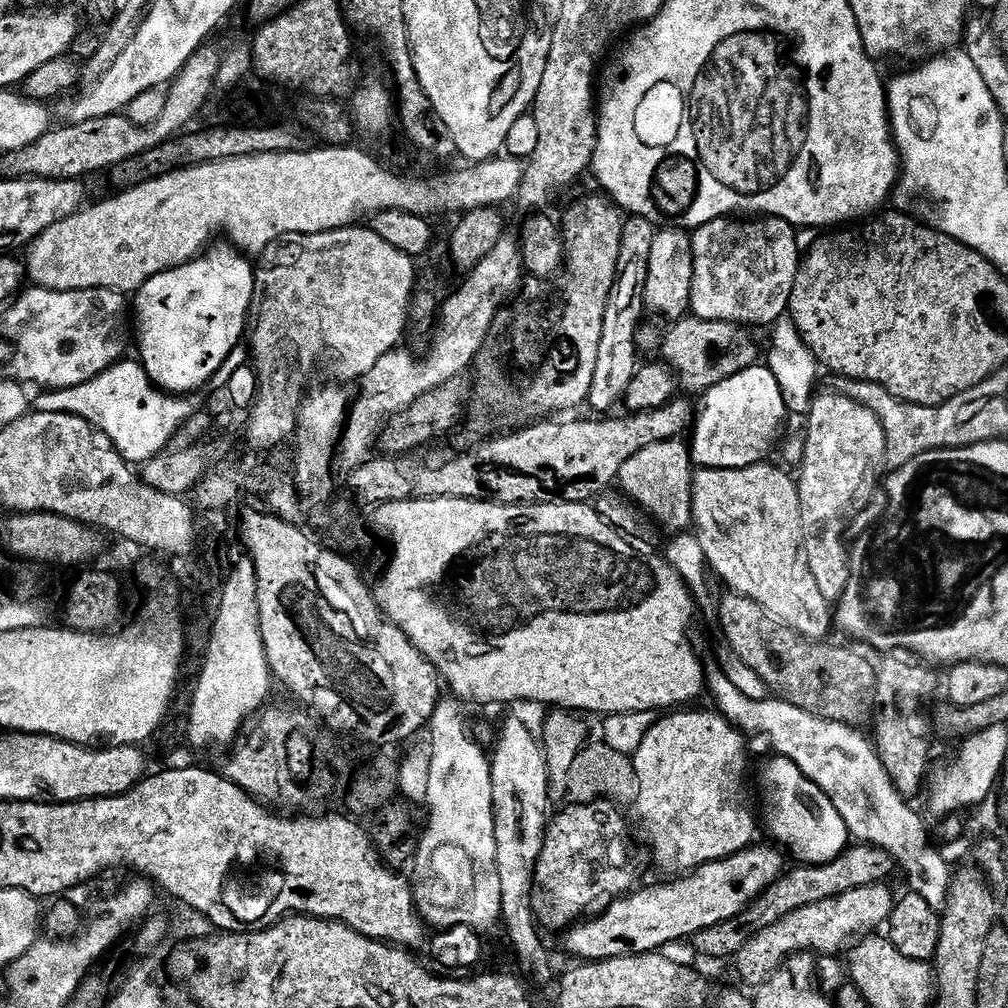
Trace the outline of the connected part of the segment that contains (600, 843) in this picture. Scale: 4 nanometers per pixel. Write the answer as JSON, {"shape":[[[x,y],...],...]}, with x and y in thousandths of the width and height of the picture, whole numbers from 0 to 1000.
{"shape":[[[606,796],[568,797],[564,801],[561,806],[556,806],[553,810],[551,807],[547,811],[543,818],[540,842],[529,868],[528,903],[531,913],[537,922],[545,921],[553,927],[559,926],[584,907],[600,904],[608,893],[614,893],[628,880],[626,867],[619,862],[617,854],[611,853],[611,837],[607,834],[615,821],[612,799]]]}

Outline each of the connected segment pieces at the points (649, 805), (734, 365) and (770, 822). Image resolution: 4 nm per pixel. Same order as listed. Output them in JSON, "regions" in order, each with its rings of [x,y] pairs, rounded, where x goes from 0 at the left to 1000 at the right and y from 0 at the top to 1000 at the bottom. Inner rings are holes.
{"regions":[[[[673,704],[667,707],[664,707],[663,710],[659,713],[657,713],[657,711],[655,713],[652,713],[649,717],[649,719],[646,721],[646,723],[643,725],[643,727],[641,727],[641,729],[639,730],[637,736],[634,738],[633,743],[630,745],[630,747],[627,749],[627,753],[628,753],[628,757],[629,757],[629,762],[630,762],[630,767],[632,769],[632,774],[634,774],[634,780],[635,780],[635,786],[633,786],[633,792],[631,793],[630,796],[628,796],[627,799],[627,803],[625,805],[626,808],[626,812],[628,813],[629,816],[632,817],[631,819],[631,827],[632,829],[641,837],[643,837],[646,845],[647,845],[647,851],[649,853],[649,857],[650,859],[661,869],[661,871],[671,871],[674,870],[676,868],[682,868],[683,865],[687,864],[689,861],[694,861],[696,858],[700,858],[703,857],[706,854],[712,854],[715,853],[718,850],[724,850],[727,849],[728,847],[734,845],[736,842],[743,840],[748,834],[748,827],[750,825],[750,817],[751,817],[751,821],[752,821],[752,815],[750,813],[750,808],[748,805],[748,808],[746,806],[746,800],[744,798],[744,790],[742,788],[742,780],[740,778],[740,766],[742,764],[742,742],[740,740],[740,735],[741,731],[739,730],[739,728],[733,724],[731,721],[725,719],[725,717],[723,717],[723,715],[721,715],[721,713],[719,713],[719,711],[717,711],[717,709],[715,709],[712,705],[710,704],[704,704],[704,706],[683,706],[683,705],[687,705],[687,704]]],[[[681,313],[673,317],[656,340],[658,358],[674,373],[684,392],[696,393],[704,385],[753,360],[756,347],[737,322]]],[[[767,749],[765,753],[754,770],[754,810],[757,820],[759,817],[763,827],[769,832],[767,834],[783,846],[786,844],[791,849],[791,854],[818,857],[831,851],[843,839],[843,828],[835,809],[831,808],[826,796],[815,783],[788,756],[773,749]]]]}

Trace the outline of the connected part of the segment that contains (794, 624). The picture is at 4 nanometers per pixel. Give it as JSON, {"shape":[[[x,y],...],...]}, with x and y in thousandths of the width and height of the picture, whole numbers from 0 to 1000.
{"shape":[[[757,458],[744,461],[738,465],[706,465],[694,464],[687,473],[687,519],[688,521],[688,529],[696,540],[696,546],[699,547],[699,554],[705,566],[712,572],[713,578],[719,584],[725,585],[734,591],[747,594],[752,601],[756,601],[756,605],[761,610],[767,612],[772,618],[778,619],[784,625],[791,627],[793,632],[804,636],[820,636],[822,634],[821,626],[827,623],[827,607],[823,602],[823,597],[819,593],[815,593],[815,585],[812,585],[812,577],[808,577],[808,569],[804,569],[804,562],[802,561],[802,551],[798,545],[798,534],[800,525],[798,525],[798,516],[800,510],[794,501],[794,486],[789,475],[786,476],[777,468],[777,463],[769,464],[765,458]]]}

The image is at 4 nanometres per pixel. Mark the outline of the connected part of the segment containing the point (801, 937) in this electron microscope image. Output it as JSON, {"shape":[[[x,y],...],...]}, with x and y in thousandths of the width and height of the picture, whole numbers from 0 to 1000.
{"shape":[[[880,876],[855,879],[819,895],[808,895],[808,899],[788,903],[780,907],[780,911],[772,911],[768,919],[760,919],[760,923],[748,927],[748,931],[744,931],[744,935],[740,935],[740,938],[736,938],[736,942],[730,945],[728,955],[731,966],[740,975],[753,978],[763,972],[783,948],[791,944],[807,944],[813,948],[836,945],[837,939],[840,941],[846,935],[880,918],[887,896],[887,888],[881,880]]]}

